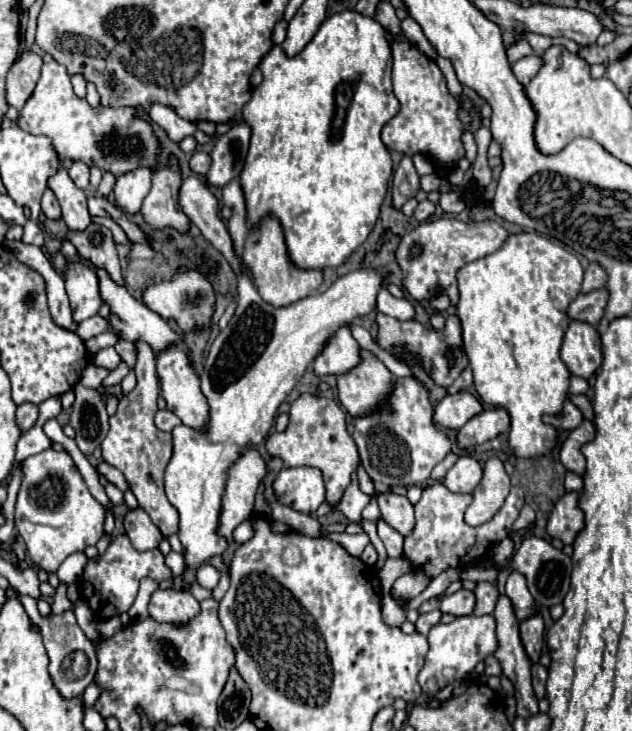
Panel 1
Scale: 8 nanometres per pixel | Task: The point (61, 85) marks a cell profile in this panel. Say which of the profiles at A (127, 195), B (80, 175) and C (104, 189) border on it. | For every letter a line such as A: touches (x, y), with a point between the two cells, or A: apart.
A: touches (136, 169)
B: touches (83, 162)
C: touches (110, 173)

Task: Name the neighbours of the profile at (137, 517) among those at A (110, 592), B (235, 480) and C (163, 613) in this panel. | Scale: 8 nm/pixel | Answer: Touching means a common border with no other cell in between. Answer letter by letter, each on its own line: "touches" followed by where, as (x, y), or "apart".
A: touches (135, 547)
B: apart
C: apart

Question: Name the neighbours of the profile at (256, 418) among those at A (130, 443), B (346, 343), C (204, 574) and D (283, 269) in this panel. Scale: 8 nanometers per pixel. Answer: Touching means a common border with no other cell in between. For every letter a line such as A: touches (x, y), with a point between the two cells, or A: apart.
A: touches (164, 484)
B: touches (325, 345)
C: touches (197, 569)
D: touches (270, 303)

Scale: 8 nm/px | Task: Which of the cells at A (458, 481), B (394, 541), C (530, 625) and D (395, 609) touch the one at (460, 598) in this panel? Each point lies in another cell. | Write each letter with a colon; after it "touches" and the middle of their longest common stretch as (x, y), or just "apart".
A: apart
B: apart
C: apart
D: apart

